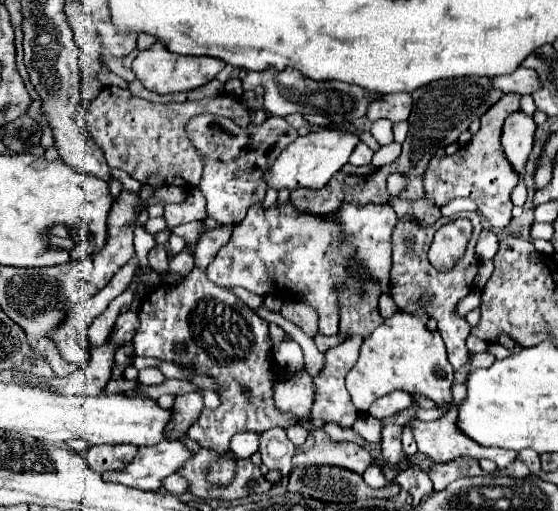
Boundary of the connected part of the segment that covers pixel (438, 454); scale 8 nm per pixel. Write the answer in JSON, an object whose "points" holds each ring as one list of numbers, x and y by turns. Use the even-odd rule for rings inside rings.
{"points":[[452,407,442,419,438,421,430,421,430,423,424,423,424,421,418,421,418,419,412,419,408,421,408,425,412,427,412,433,414,433,414,439,418,443,418,451,424,453,426,457,430,457,434,463,448,463,452,459,458,459,458,457,474,457,474,459,492,459,498,469,510,465,512,461,516,461,516,453,514,451,508,451,508,449,500,449,500,447,482,447,478,443,474,443,472,439,468,439,466,435,462,435,456,427,456,417,458,417,458,409]]}

